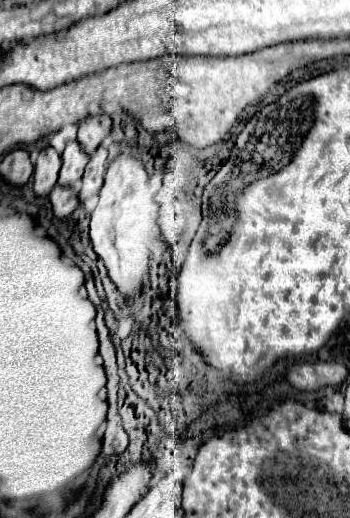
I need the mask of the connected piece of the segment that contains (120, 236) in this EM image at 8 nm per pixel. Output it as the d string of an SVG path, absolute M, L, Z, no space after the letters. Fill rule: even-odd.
M125 154L115 158L105 174L105 194L99 192L99 202L91 214L89 226L93 250L99 258L103 258L111 282L127 298L127 302L135 302L143 292L145 276L149 270L147 236L155 226L155 218L153 190L141 162Z

